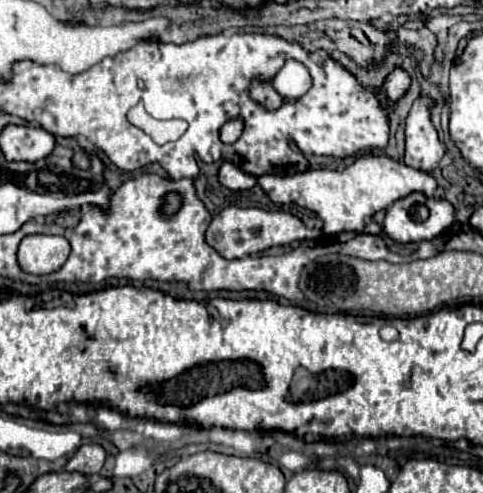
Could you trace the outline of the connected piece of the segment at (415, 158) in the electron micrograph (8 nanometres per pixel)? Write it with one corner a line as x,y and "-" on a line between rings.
419,95
405,120
404,161
419,171
433,171
439,163
439,139
431,123
433,101

